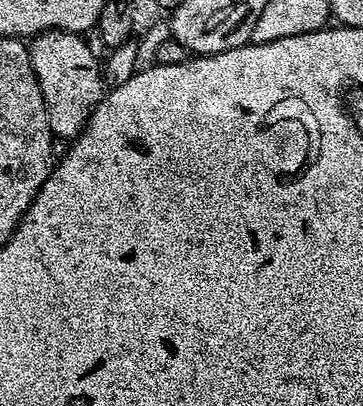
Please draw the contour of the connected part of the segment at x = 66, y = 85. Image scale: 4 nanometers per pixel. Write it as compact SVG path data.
M46 30L27 43L34 76L38 76L44 103L48 105L46 116L57 139L78 137L88 123L92 107L97 106L106 93L101 59L96 59L95 52L84 40L81 35L67 34L65 30Z

